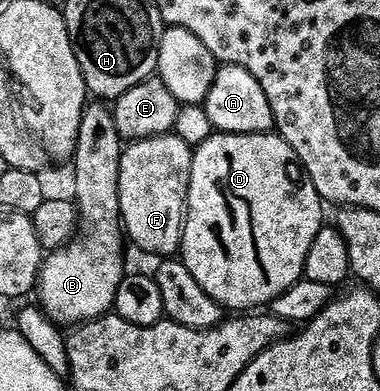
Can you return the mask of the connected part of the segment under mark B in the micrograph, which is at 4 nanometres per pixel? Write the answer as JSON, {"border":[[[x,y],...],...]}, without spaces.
{"border":[[[101,101],[86,102],[71,160],[71,195],[77,205],[79,230],[64,247],[58,247],[42,258],[35,288],[35,295],[41,298],[41,310],[58,325],[85,323],[106,314],[115,301],[119,281],[127,274],[127,243],[117,213],[122,146],[123,140],[115,129],[112,110]]]}

